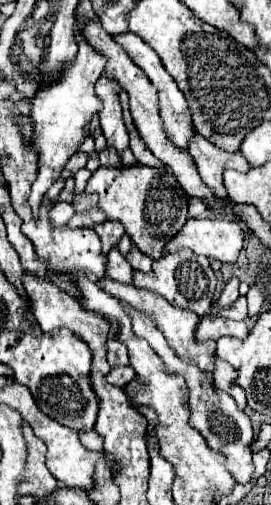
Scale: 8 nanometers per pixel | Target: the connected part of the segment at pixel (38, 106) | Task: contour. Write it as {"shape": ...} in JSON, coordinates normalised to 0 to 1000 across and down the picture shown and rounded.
{"shape":[[[292,65],[277,73],[292,85],[292,105],[277,113],[277,125],[262,125],[262,141],[247,141],[247,149],[232,149],[232,156],[218,156],[203,172],[159,172],[159,180],[144,180],[144,188],[129,188],[122,196],[114,232],[129,240],[129,259],[114,287],[137,303],[137,354],[114,370],[114,386],[100,398],[129,422],[144,418],[173,374],[218,354],[218,343],[232,339],[247,315],[292,295],[299,279],[328,267],[328,240],[365,220],[365,196],[351,192],[343,168],[380,145],[387,117],[380,109],[351,105],[328,85],[306,85]]]}

